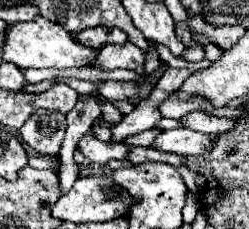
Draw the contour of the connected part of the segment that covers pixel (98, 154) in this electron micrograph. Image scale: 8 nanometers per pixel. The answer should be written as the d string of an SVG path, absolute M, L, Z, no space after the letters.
M85 133L85 137L79 143L81 153L95 165L105 165L111 159L127 159L129 145L125 143L103 143L93 137L93 133Z

